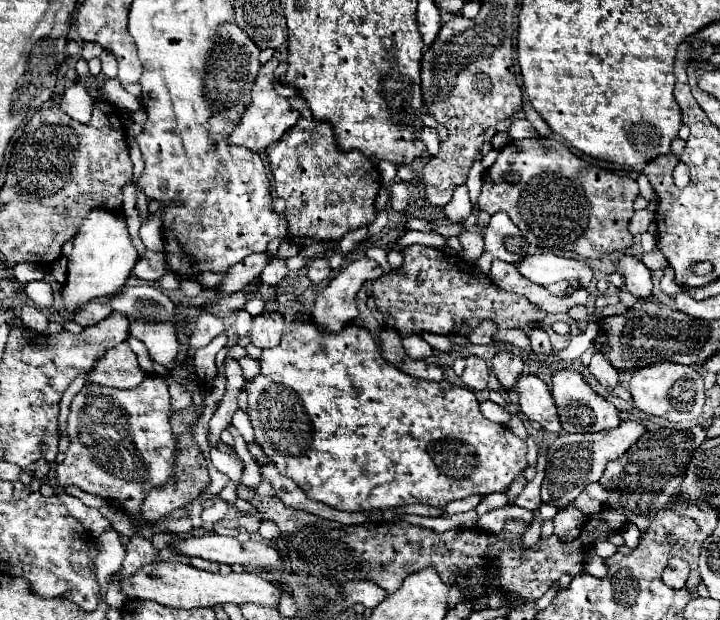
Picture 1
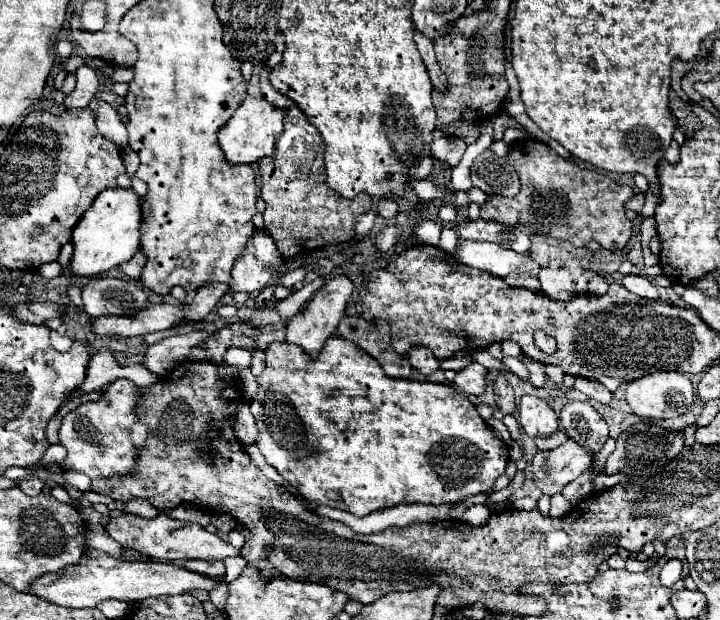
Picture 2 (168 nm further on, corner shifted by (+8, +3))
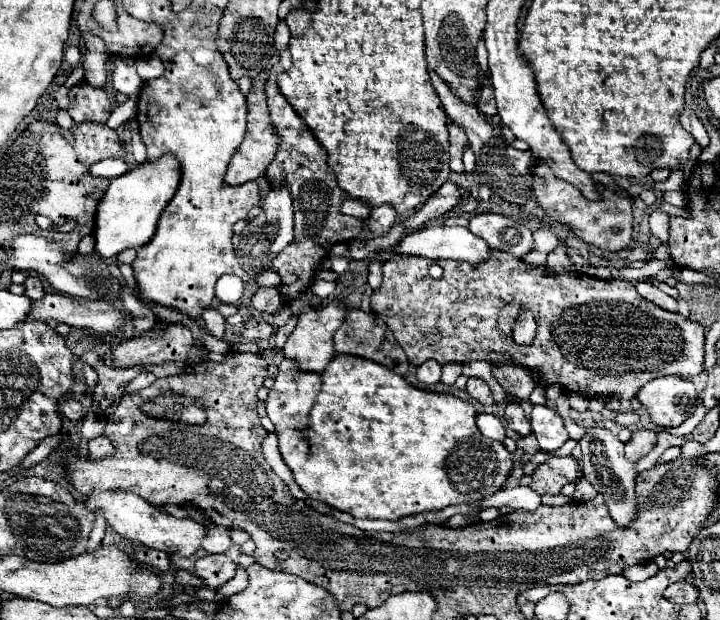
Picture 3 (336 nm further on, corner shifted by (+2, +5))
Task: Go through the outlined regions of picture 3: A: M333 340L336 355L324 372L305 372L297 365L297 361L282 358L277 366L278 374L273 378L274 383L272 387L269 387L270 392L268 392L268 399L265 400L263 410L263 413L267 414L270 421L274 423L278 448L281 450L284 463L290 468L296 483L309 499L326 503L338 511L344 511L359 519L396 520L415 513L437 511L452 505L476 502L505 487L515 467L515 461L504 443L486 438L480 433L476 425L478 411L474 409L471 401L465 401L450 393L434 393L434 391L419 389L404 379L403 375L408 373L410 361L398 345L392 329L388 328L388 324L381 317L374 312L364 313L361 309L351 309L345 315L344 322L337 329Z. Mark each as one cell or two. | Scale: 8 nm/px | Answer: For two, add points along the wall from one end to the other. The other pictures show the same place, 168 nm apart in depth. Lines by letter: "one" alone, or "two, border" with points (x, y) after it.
A: two, border (336, 355), (347, 353), (374, 360), (402, 376)

